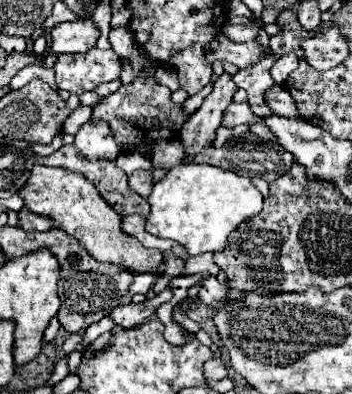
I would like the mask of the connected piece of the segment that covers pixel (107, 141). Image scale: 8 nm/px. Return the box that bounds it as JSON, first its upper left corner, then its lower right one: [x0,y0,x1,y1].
[75,122,119,162]

